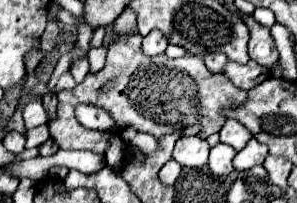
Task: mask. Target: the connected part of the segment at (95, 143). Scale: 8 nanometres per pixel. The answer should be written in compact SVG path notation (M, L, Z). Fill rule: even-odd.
M138 33L124 35L116 41L106 57L106 67L100 73L88 73L84 83L76 85L72 91L58 93L58 119L52 121L52 139L60 149L92 151L104 153L108 147L108 137L112 133L92 131L82 127L74 117L74 107L78 103L92 103L110 111L114 121L124 127L134 127L138 131L162 137L166 133L186 133L206 139L218 133L222 123L222 109L238 107L246 101L246 91L234 87L222 73L210 73L198 55L184 55L180 59L168 59L166 55L148 57L142 53L142 37ZM116 81L116 87L104 91L104 87Z

